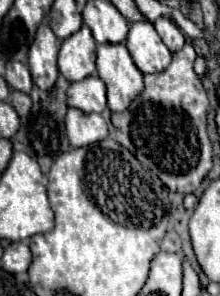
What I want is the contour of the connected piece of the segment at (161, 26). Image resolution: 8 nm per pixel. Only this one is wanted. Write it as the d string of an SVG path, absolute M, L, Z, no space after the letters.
M158 18L158 20L154 22L154 28L156 28L156 32L160 34L162 42L168 46L170 52L182 50L182 46L184 46L186 40L184 40L184 34L180 32L180 28L178 28L172 20L168 20L168 18Z

